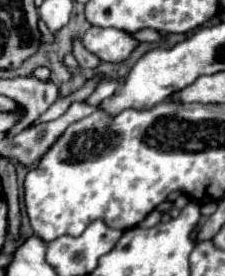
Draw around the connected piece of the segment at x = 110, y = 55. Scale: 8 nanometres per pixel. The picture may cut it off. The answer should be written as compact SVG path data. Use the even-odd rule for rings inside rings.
M90 27L84 33L82 43L98 59L112 61L112 63L124 61L138 45L138 41L130 33L120 31L120 29L112 29L112 27L106 27L106 29Z

